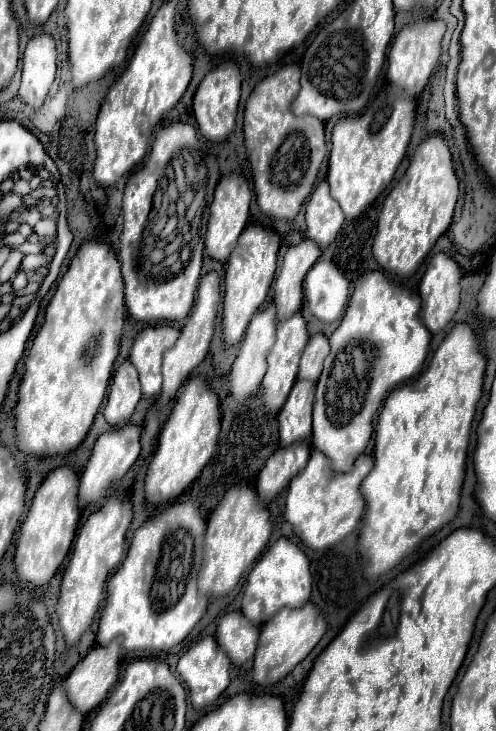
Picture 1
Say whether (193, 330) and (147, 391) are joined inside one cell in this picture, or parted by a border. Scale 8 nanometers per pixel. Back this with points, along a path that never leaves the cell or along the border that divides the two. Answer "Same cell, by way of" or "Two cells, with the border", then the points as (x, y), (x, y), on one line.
Two cells, with the border (157, 400), (161, 395), (163, 383), (161, 372), (163, 356), (180, 338), (180, 328)

